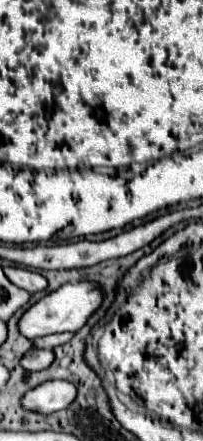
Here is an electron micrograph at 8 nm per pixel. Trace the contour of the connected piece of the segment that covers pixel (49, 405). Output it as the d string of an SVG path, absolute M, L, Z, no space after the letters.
M45 381L23 397L23 407L29 411L49 415L71 405L71 401L75 401L75 393L77 389L75 385L71 385L71 381Z

